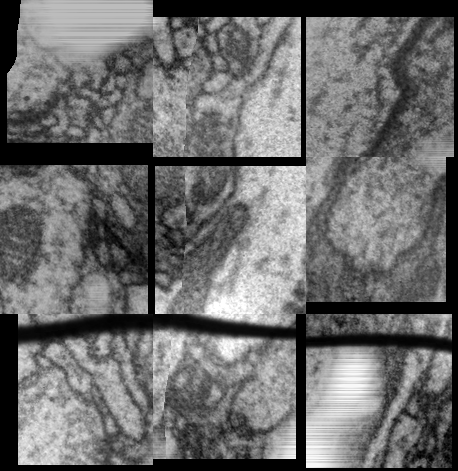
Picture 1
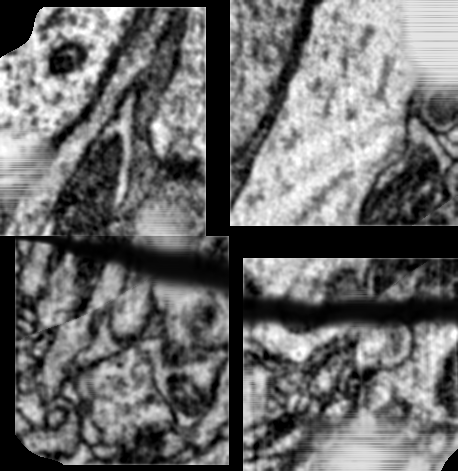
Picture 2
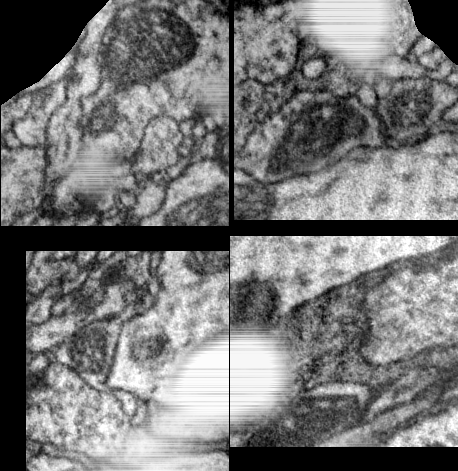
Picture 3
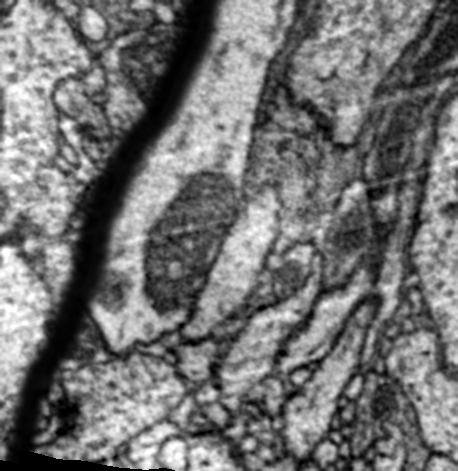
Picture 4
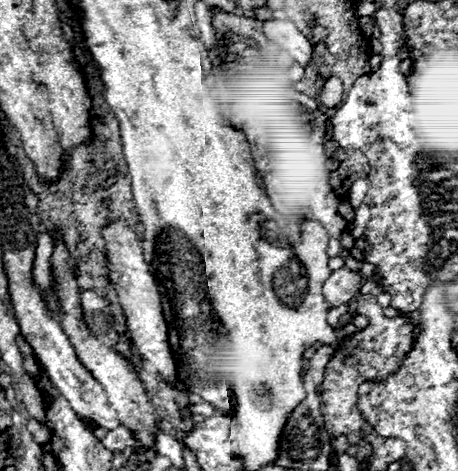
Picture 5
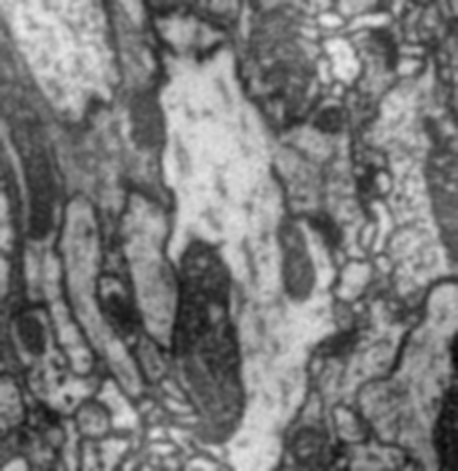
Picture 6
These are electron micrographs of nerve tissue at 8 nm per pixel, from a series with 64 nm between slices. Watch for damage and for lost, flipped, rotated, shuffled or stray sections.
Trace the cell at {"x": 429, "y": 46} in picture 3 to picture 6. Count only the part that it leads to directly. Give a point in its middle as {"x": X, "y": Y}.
{"x": 319, "y": 0}

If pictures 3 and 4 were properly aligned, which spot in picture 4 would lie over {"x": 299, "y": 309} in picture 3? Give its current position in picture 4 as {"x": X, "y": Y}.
{"x": 248, "y": 167}

